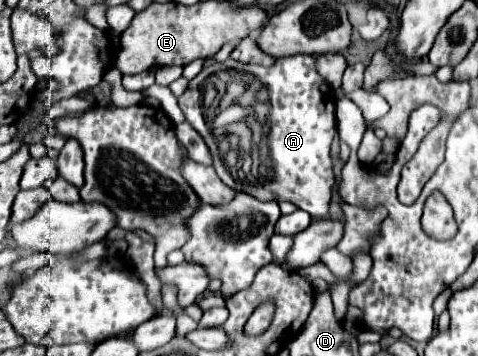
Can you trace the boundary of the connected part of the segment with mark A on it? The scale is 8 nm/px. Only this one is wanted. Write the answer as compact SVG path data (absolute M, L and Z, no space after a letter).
M289 55L289 57L277 59L271 67L227 59L225 63L207 61L207 67L209 69L205 71L209 71L209 75L217 69L235 69L243 73L253 73L255 77L259 77L261 83L265 83L269 91L271 111L267 115L267 127L271 131L271 151L269 151L271 179L259 179L255 183L233 179L233 183L229 185L257 199L291 201L299 209L311 213L311 217L327 219L331 191L335 185L331 157L329 157L331 141L335 137L335 129L333 129L335 93L325 83L325 79L321 79L321 75L317 73L315 57L313 55Z

